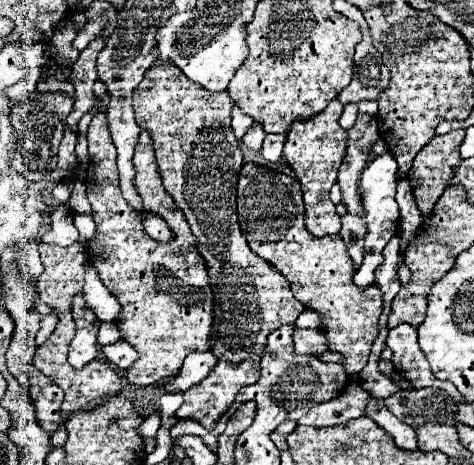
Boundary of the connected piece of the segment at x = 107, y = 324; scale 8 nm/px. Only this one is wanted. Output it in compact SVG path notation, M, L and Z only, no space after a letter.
M104 321L100 325L100 331L98 331L98 343L104 347L104 345L112 345L116 341L120 341L118 323L116 321Z

